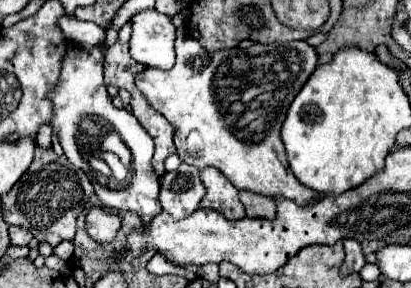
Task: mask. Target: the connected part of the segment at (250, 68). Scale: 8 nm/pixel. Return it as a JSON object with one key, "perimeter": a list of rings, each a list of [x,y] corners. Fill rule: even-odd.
{"perimeter":[[[177,29],[175,39],[177,61],[171,69],[143,69],[137,75],[135,85],[145,95],[147,103],[161,113],[175,129],[173,141],[177,147],[177,155],[181,161],[191,163],[199,169],[215,167],[237,187],[253,193],[261,193],[267,197],[283,195],[293,199],[299,205],[309,205],[317,201],[317,193],[307,189],[303,183],[295,179],[289,167],[285,145],[281,141],[281,123],[287,115],[287,109],[295,95],[301,91],[313,69],[317,67],[317,53],[307,41],[291,41],[291,43],[271,43],[261,45],[253,43],[249,49],[221,49],[221,51],[205,51],[197,39],[185,35],[185,29]]]}

